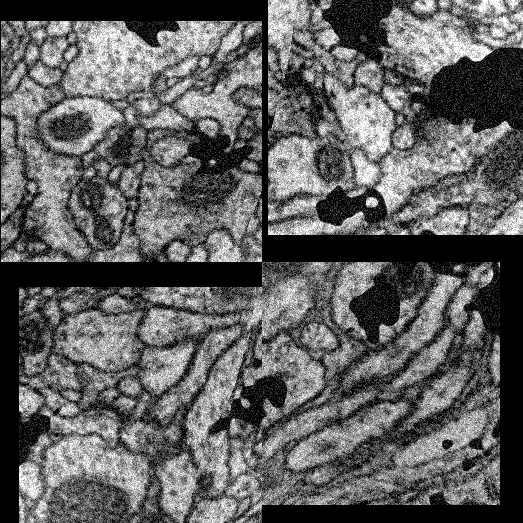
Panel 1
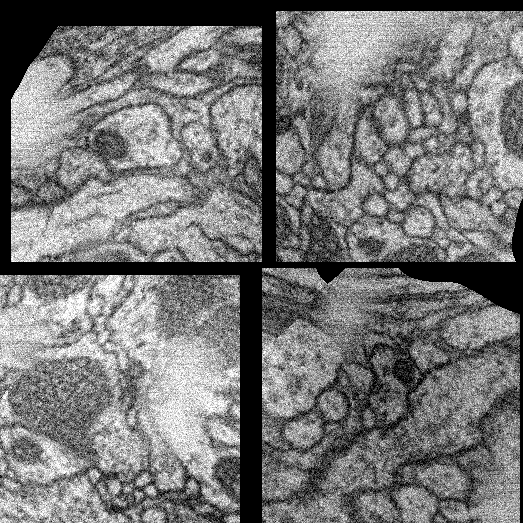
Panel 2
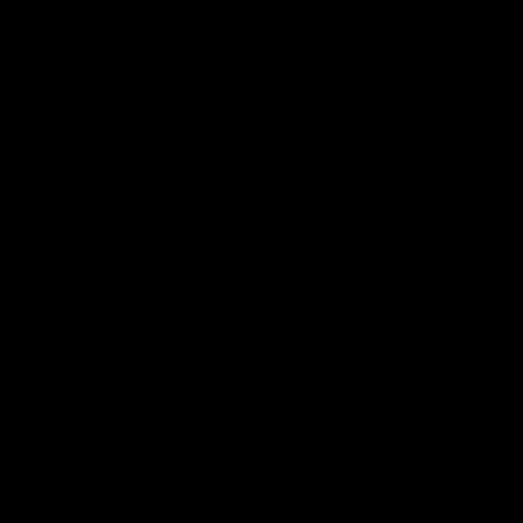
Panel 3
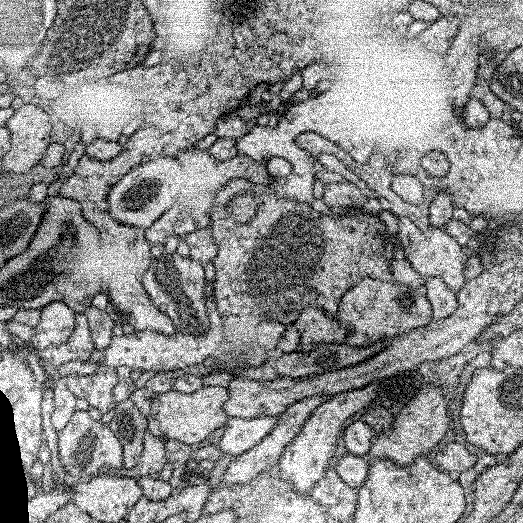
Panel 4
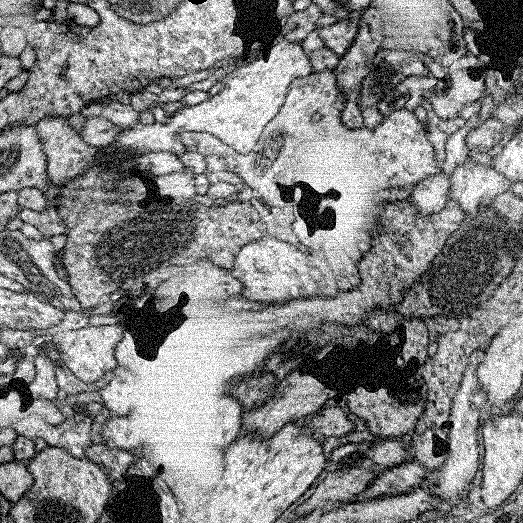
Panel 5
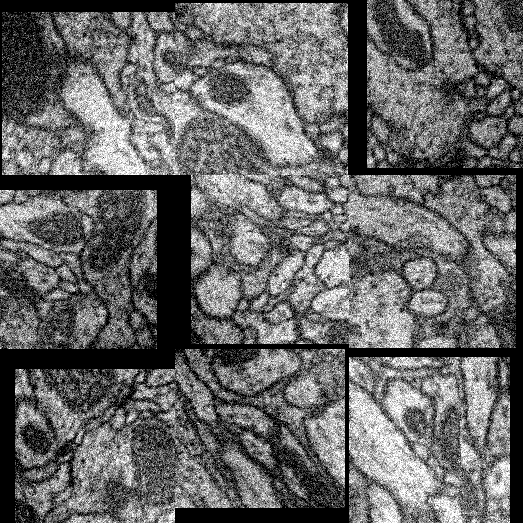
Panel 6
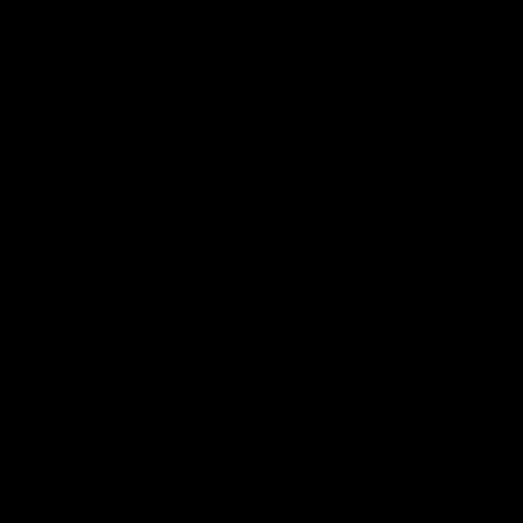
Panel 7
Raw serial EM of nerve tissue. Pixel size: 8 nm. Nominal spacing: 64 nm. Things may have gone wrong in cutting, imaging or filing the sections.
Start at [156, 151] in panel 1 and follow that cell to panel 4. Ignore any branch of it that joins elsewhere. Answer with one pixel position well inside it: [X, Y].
[242, 209]

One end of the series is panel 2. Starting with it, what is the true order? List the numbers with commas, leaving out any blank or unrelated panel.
2, 6, 5, 4, 1

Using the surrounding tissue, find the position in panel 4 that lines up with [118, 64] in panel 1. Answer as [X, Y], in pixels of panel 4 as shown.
[184, 115]

